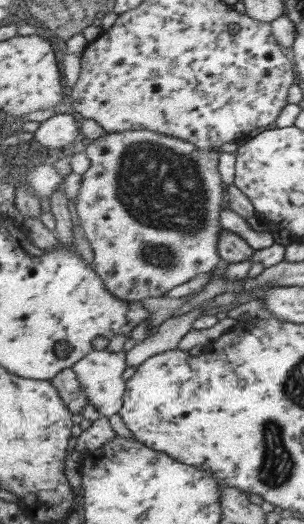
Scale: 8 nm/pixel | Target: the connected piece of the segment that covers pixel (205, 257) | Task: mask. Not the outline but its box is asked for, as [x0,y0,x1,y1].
[76,130,224,301]

